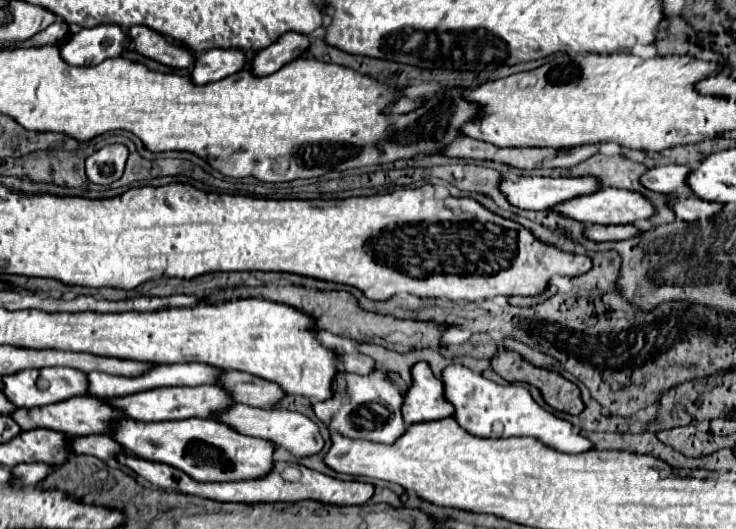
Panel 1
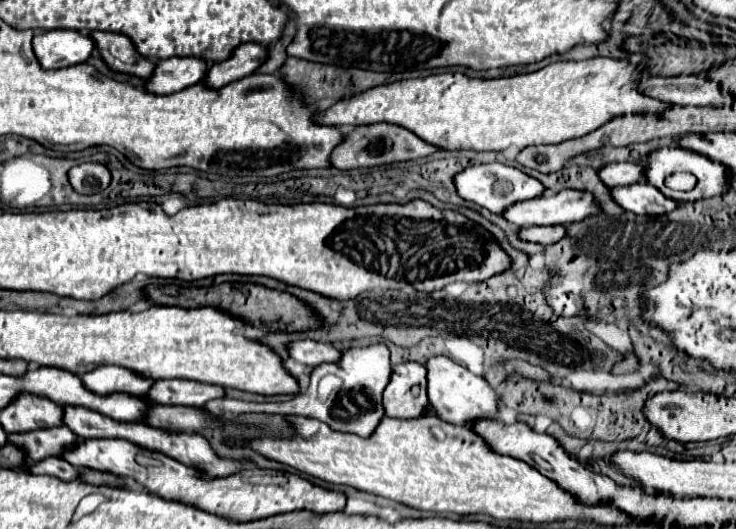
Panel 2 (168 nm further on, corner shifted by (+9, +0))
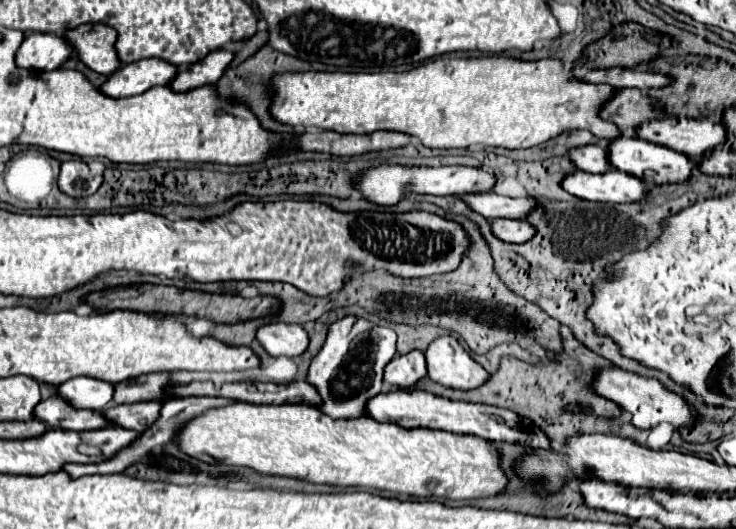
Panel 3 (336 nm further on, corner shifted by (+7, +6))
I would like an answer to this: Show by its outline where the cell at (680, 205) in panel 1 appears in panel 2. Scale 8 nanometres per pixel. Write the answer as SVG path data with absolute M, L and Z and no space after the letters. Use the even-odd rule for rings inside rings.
M646 182L624 188L612 188L610 196L620 208L634 214L664 214L672 212L678 206L674 200L666 198L658 188Z

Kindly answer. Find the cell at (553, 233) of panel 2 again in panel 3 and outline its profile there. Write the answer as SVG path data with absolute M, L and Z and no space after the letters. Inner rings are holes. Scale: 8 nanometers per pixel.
M494 220L492 222L492 234L504 242L514 242L514 244L528 242L528 238L534 238L534 232L536 228L526 220Z

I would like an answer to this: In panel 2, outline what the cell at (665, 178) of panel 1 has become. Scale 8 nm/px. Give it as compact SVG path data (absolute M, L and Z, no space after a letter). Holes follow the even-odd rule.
M612 162L612 164L600 166L598 176L600 176L600 180L604 180L604 184L608 188L628 186L628 184L634 184L644 178L644 168L640 164L632 164L632 162Z

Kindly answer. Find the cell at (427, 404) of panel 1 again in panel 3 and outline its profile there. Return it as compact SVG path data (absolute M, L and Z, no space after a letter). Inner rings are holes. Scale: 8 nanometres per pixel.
M412 350L404 356L396 356L386 364L384 382L396 388L414 388L420 378L426 378L426 358L420 350Z

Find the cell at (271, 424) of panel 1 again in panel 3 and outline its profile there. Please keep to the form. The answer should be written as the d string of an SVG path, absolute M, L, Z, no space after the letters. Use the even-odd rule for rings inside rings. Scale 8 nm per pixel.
M136 402L130 406L114 406L106 410L106 418L114 418L118 426L142 434L158 420L160 410L162 410L162 402Z

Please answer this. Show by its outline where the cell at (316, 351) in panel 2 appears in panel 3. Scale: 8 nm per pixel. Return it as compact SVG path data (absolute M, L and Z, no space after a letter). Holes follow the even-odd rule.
M270 324L262 326L256 334L258 342L270 356L300 356L306 352L310 338L298 324Z

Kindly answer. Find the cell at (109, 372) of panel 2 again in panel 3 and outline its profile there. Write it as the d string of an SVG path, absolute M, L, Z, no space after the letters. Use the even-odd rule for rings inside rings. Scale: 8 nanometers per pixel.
M82 376L70 378L68 382L58 386L58 394L72 402L76 408L90 408L90 410L104 410L114 394L114 384L102 382L98 378Z

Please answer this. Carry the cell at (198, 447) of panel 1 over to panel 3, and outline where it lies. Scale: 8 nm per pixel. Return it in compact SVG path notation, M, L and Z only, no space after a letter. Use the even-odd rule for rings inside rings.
M50 396L42 400L36 406L36 418L46 422L50 428L58 430L96 430L96 428L108 428L114 426L102 412L98 410L84 410L84 408L74 408L68 400L60 396Z

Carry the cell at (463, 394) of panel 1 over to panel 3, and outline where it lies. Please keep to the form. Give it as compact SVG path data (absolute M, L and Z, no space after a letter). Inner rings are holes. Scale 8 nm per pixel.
M452 336L434 340L424 352L428 378L454 390L476 390L490 380L490 372L474 362Z

